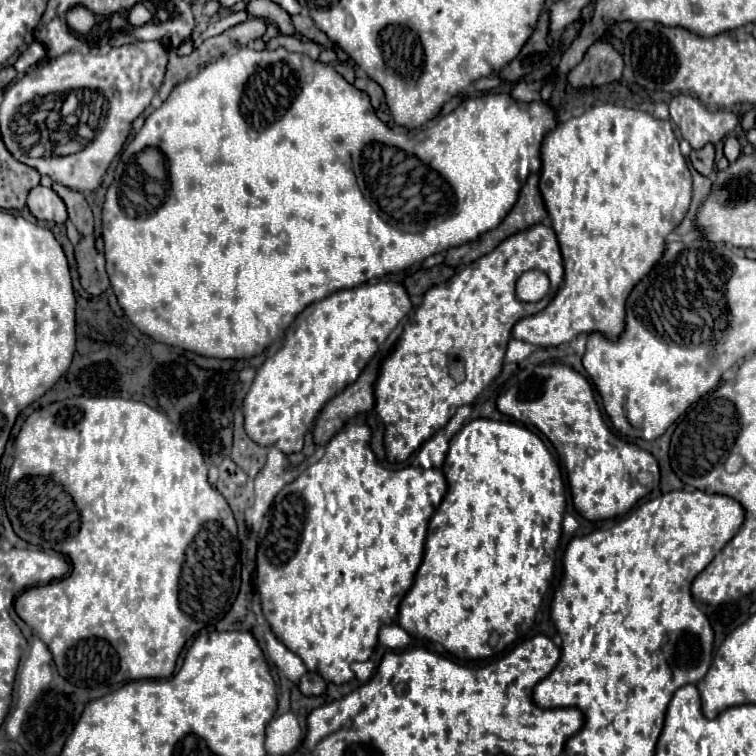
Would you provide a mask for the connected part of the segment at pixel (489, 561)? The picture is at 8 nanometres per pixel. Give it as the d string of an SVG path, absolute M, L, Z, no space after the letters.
M476 418L476 420L472 420L472 422L468 422L468 424L466 424L466 426L464 426L464 428L462 428L462 430L460 430L460 432L458 432L458 434L454 434L454 436L452 436L452 438L450 438L450 450L448 450L448 454L446 454L446 460L444 460L444 466L442 466L442 472L444 472L444 476L446 476L446 482L448 482L448 492L446 492L446 496L444 496L444 500L442 500L442 504L440 504L440 508L438 508L438 510L436 510L436 514L434 514L434 516L432 516L432 520L430 520L430 526L428 526L428 538L426 538L426 552L424 552L424 560L422 560L422 566L420 566L420 568L418 568L418 572L416 572L416 580L414 580L414 584L412 584L412 588L410 588L410 590L408 590L408 594L406 594L406 596L404 596L404 600L402 600L402 604L400 604L400 612L398 612L398 624L400 624L400 626L402 626L402 628L404 628L404 630L406 630L406 632L408 632L408 634L412 634L412 636L414 636L414 634L416 634L416 636L420 636L420 638L428 638L428 640L434 640L434 642L440 642L440 644L442 644L442 646L444 646L444 648L446 648L446 650L448 650L448 652L452 652L452 654L454 654L454 656L458 656L458 658L462 658L462 660L482 660L482 658L490 658L490 656L494 656L494 654L496 654L496 650L494 650L494 648L492 648L492 646L490 646L490 642L488 642L488 640L490 640L490 634L492 634L492 632L498 632L498 634L500 634L500 640L498 640L498 642L500 642L500 646L502 646L502 648L498 648L498 652L504 652L504 650L506 650L506 648L508 648L508 646L512 646L512 644L514 644L514 640L516 640L516 638L520 638L520 636L524 636L524 634L526 634L526 632L528 632L528 630L530 630L530 626L532 626L532 624L534 624L534 618L536 618L536 612L538 612L538 608L540 608L540 604L542 604L542 598L544 598L544 594L546 594L546 592L548 592L548 584L550 584L550 580L552 580L552 572L554 572L554 560L556 560L556 556L554 556L554 552L556 552L556 546L558 546L558 542L560 542L560 534L562 534L562 518L564 518L564 513L565 513L565 508L566 508L566 493L571 493L571 492L570 492L570 491L569 491L569 492L566 492L566 491L565 491L565 488L566 488L566 485L565 485L565 484L564 484L564 482L563 482L563 480L562 480L562 476L561 476L561 473L560 473L560 468L559 468L559 466L558 466L558 464L557 464L557 462L556 462L556 460L555 460L555 459L554 459L554 458L553 458L553 456L552 456L552 454L551 454L551 453L550 453L550 452L548 452L548 448L546 448L546 446L544 446L544 442L542 442L542 440L540 440L540 438L538 438L538 436L536 436L536 434L534 434L534 432L530 432L530 430L528 430L528 428L524 428L524 426L518 426L518 424L516 424L516 422L498 422L498 420L488 420L488 418Z

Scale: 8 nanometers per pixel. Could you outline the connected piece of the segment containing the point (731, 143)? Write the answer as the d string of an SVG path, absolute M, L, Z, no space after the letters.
M728 136L728 140L724 142L724 156L730 162L734 162L740 156L740 144L738 144L738 140L734 136Z

